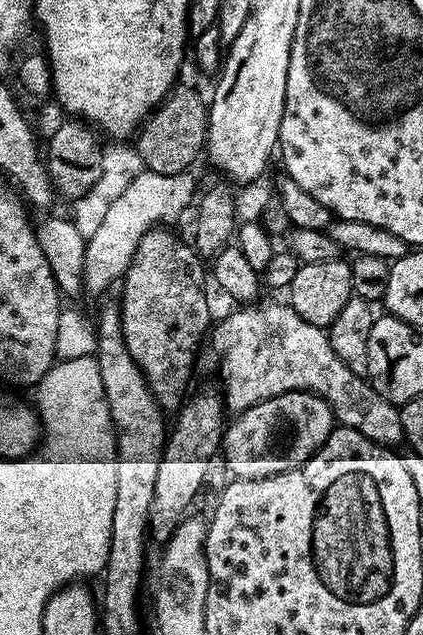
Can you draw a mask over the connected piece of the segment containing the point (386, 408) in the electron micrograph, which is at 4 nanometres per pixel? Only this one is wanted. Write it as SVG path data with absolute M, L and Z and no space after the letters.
M270 302L267 306L257 306L250 304L245 308L238 308L235 314L228 315L212 330L214 350L222 357L220 390L224 395L224 406L227 411L241 412L252 408L258 402L268 400L272 396L280 396L289 390L305 390L307 394L317 394L323 398L341 425L360 432L373 442L394 448L397 447L397 442L403 441L399 407L388 399L381 398L363 375L352 372L346 367L344 360L336 356L330 343L330 335L323 327L308 324L308 320L296 316L296 312L289 304L282 303L281 306L278 302Z

